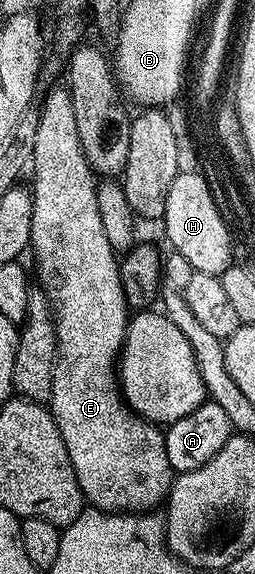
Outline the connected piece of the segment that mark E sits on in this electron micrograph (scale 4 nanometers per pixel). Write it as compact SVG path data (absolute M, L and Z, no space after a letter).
M67 87L52 88L48 92L48 97L44 100L44 105L38 108L40 117L38 118L38 138L34 142L34 158L30 165L30 176L36 181L30 184L33 198L33 224L30 252L36 255L36 272L40 275L39 287L43 289L48 303L52 306L52 314L56 321L56 369L52 375L52 398L50 401L50 411L58 430L62 434L62 442L66 442L66 454L70 454L70 462L74 466L74 474L78 486L82 490L85 501L93 509L101 512L131 512L139 514L145 510L155 509L156 503L163 501L168 495L168 489L172 487L174 473L170 466L170 458L166 458L166 442L164 432L151 420L144 420L136 415L128 407L118 383L118 361L121 352L124 351L124 340L128 336L128 322L130 319L130 309L124 291L122 290L122 280L120 278L120 260L116 249L110 246L106 238L106 230L102 230L102 218L98 215L98 194L96 186L97 177L94 175L91 166L88 164L83 154L78 136L78 127L74 118L74 107L71 102L71 94Z

